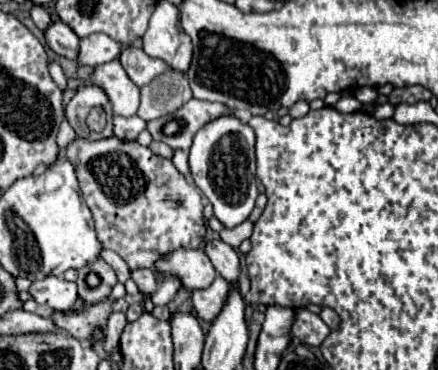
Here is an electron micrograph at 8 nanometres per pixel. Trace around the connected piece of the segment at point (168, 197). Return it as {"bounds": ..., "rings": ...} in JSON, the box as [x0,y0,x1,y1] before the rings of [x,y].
{"bounds":[66,136,208,270],"rings":[[[116,136],[94,142],[76,138],[68,144],[66,156],[76,168],[82,196],[94,214],[98,240],[102,242],[104,248],[114,250],[118,256],[122,256],[124,262],[130,266],[130,270],[140,270],[140,268],[154,270],[154,262],[172,254],[172,250],[200,248],[204,244],[208,226],[202,214],[204,212],[202,194],[192,182],[188,182],[174,168],[172,160],[156,156],[150,148],[140,146],[136,140],[120,140]]]}

